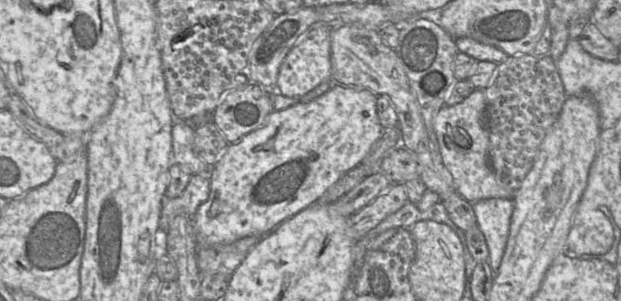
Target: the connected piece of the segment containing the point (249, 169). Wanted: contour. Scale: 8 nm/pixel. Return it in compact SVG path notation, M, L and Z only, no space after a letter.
M336 83L307 103L273 110L259 128L228 145L209 169L210 193L193 215L200 245L228 244L248 236L265 236L284 220L312 204L344 174L358 166L385 129L377 115L377 95L354 84Z

